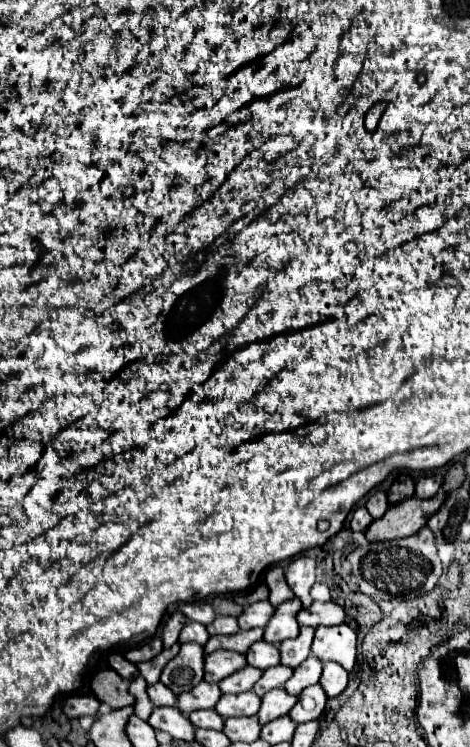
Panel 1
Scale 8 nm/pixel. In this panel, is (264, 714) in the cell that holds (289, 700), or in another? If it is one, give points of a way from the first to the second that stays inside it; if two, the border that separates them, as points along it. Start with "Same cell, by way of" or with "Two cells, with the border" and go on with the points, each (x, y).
Same cell, by way of (275, 707)

